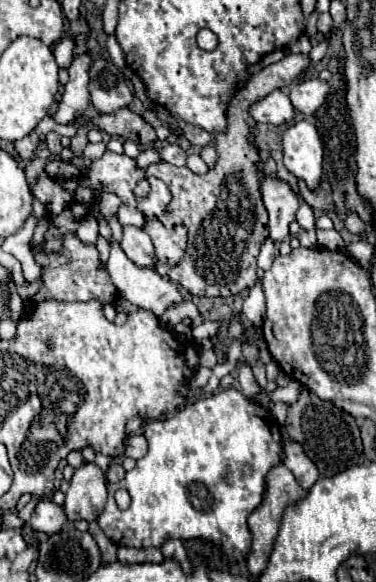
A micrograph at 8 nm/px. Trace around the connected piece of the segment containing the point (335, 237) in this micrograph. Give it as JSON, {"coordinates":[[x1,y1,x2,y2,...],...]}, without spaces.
{"coordinates":[[317,230,317,238,319,238,319,246,327,248,327,250,345,250,343,238,339,236,339,232,325,232,325,230]]}

